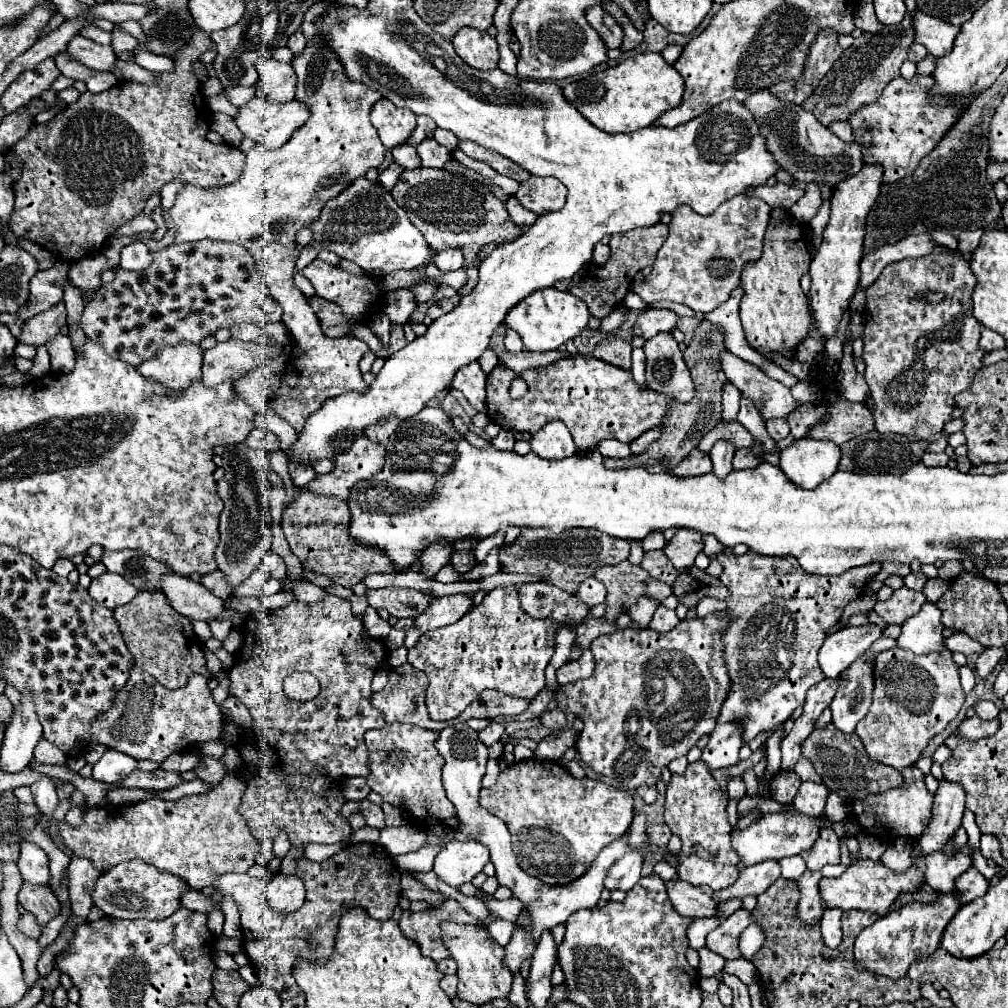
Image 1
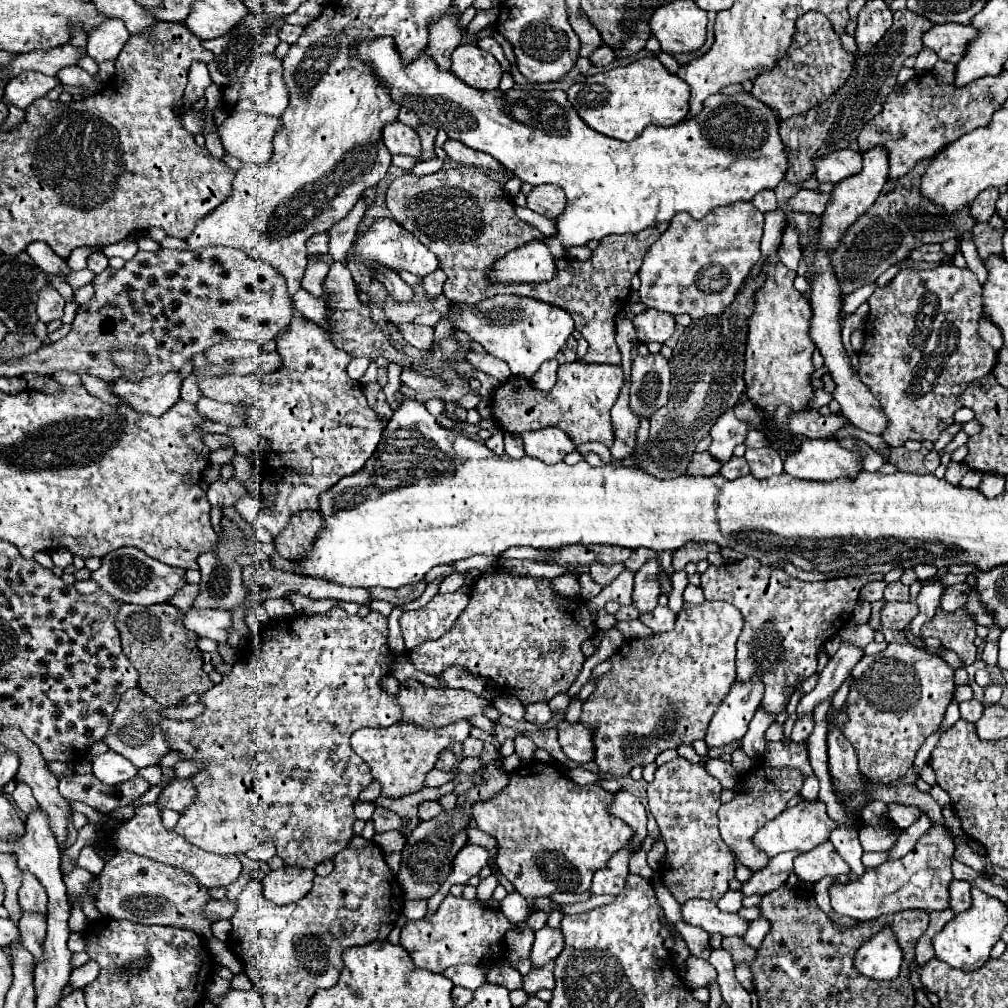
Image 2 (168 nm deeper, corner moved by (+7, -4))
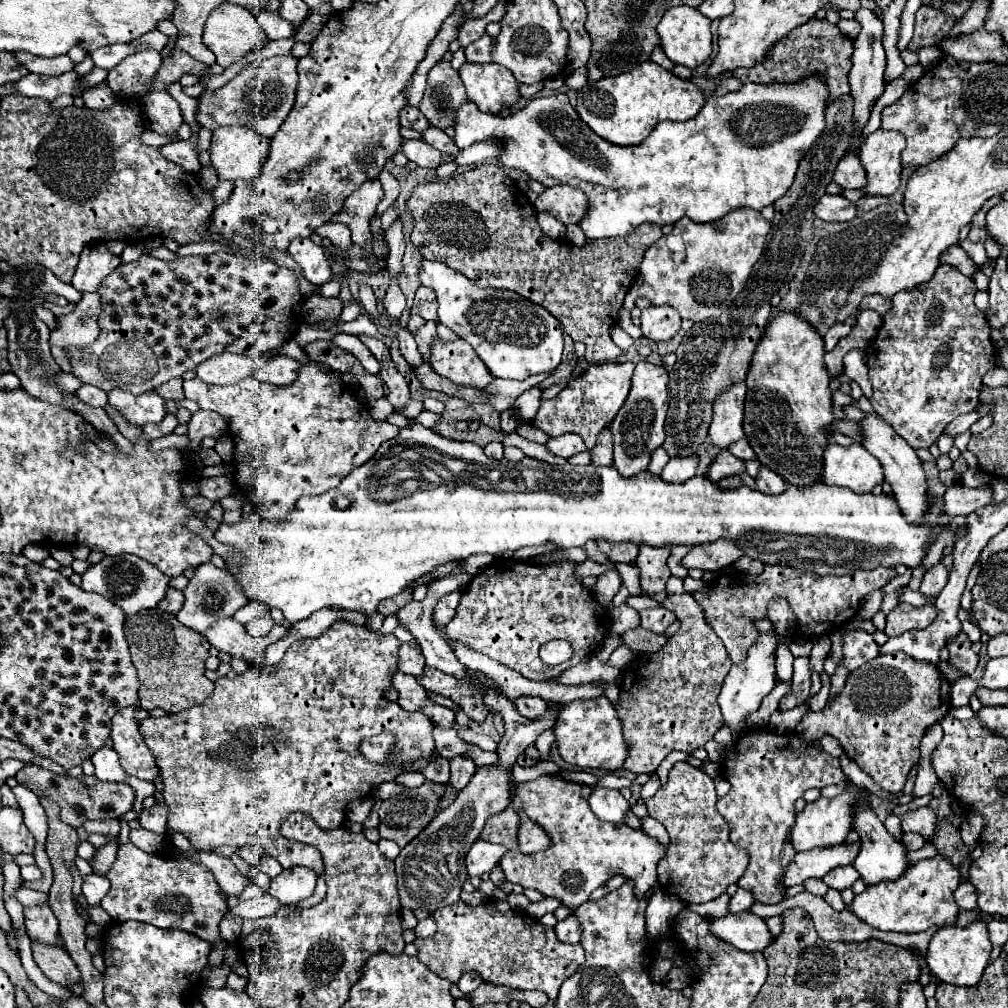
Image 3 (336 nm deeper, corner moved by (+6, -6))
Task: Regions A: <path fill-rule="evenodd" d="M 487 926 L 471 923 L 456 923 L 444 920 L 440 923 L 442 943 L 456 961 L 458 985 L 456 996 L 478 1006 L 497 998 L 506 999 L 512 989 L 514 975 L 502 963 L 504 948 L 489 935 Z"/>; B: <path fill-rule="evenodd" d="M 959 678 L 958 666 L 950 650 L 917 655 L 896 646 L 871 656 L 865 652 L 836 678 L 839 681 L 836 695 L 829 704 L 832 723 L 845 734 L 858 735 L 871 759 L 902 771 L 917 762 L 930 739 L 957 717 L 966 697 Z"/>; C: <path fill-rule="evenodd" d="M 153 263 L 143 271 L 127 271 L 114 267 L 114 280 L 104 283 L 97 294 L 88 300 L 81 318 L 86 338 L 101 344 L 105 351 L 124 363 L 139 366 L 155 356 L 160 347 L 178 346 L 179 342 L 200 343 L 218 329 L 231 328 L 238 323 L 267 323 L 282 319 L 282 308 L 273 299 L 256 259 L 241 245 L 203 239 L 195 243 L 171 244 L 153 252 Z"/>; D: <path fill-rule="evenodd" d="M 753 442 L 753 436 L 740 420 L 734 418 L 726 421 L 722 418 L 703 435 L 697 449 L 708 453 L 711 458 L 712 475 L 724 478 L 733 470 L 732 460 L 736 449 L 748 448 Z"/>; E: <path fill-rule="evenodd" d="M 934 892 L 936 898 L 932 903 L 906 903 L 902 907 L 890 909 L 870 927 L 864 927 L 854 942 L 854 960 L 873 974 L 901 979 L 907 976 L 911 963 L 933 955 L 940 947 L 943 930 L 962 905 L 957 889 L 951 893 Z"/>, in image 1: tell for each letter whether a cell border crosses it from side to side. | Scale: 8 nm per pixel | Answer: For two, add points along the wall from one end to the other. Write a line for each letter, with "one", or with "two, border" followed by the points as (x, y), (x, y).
A: one
B: two, border (877, 654), (873, 667), (874, 683), (871, 703), (866, 715), (855, 726), (854, 732)
C: one
D: two, border (736, 448), (730, 442), (722, 439), (708, 452)
E: one

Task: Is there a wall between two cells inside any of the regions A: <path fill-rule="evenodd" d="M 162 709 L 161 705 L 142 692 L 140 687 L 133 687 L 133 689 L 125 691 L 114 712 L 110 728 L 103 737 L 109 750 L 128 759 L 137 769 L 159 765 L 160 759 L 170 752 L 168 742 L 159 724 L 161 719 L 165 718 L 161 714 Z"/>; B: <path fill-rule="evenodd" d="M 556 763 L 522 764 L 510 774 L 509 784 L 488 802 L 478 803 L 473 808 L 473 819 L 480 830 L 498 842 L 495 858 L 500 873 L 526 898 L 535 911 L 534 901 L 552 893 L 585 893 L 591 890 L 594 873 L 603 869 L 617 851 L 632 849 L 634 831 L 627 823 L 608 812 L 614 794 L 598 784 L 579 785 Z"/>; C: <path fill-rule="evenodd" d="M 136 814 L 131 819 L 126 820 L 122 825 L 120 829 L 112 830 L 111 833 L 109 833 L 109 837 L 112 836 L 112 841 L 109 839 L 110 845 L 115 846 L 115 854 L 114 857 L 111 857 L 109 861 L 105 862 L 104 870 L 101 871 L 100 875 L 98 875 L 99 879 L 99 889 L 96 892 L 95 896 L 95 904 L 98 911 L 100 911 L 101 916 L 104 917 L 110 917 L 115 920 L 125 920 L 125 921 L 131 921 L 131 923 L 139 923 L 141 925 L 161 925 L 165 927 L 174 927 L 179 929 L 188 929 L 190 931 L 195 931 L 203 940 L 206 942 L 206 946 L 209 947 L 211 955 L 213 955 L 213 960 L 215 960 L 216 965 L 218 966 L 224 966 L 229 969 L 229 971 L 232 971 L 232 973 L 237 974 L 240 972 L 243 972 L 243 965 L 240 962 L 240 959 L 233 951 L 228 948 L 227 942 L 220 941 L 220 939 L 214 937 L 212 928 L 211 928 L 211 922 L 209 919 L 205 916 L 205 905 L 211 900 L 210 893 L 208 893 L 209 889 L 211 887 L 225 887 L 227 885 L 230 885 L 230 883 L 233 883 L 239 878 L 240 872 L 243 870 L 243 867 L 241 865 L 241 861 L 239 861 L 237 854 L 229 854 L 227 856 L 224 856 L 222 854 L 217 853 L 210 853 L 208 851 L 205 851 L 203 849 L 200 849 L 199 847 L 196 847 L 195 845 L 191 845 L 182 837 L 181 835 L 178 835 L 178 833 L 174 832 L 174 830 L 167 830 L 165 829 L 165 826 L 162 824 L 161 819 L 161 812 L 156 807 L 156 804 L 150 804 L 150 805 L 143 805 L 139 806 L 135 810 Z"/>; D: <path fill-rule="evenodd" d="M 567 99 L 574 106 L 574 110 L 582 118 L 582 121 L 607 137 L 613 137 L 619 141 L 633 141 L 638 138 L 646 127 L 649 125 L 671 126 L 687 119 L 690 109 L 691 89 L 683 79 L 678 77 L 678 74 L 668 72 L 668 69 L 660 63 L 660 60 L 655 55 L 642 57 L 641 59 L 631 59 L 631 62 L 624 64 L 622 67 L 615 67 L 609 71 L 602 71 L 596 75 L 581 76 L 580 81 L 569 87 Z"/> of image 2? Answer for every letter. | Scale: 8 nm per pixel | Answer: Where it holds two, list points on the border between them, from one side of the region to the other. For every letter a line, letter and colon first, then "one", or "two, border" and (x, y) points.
A: one
B: one
C: two, border (116, 849), (127, 849), (162, 863), (182, 868), (208, 889)
D: one

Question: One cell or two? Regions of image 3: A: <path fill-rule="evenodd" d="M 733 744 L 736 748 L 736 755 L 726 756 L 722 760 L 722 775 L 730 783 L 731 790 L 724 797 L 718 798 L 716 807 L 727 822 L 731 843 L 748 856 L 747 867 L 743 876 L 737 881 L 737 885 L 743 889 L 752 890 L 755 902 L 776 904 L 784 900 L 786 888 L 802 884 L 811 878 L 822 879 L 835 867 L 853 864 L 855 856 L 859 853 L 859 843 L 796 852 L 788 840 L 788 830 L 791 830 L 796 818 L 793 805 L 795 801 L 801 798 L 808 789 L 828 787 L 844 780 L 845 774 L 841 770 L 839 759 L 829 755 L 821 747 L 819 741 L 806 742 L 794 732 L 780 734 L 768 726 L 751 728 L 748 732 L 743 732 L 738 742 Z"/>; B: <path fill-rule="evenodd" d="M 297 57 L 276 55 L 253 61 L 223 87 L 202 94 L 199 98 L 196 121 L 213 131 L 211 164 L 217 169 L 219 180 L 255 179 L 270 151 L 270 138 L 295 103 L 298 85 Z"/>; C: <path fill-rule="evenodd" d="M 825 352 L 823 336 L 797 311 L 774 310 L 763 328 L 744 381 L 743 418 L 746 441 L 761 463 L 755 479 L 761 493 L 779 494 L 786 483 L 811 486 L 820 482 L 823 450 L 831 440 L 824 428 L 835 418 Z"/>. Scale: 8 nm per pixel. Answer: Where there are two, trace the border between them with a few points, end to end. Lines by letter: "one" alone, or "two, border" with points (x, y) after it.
A: two, border (796, 852), (784, 867), (782, 876), (779, 879), (780, 885), (785, 888)
B: two, border (213, 131), (221, 125), (242, 124), (249, 126), (269, 139)
C: two, border (761, 464), (765, 464), (774, 470), (786, 482)

